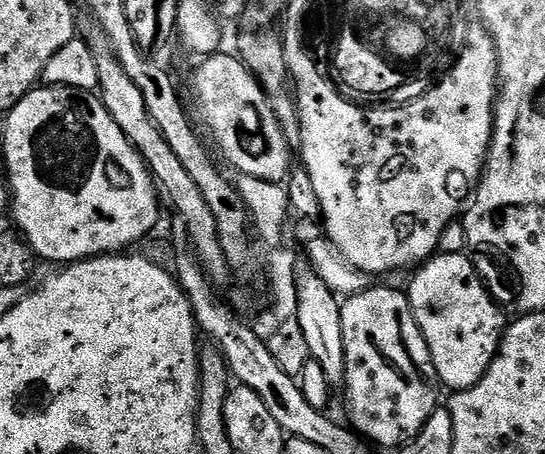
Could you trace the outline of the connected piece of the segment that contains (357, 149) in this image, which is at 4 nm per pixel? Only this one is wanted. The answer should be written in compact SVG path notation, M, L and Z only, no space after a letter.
M482 22L478 23L475 29L471 28L469 35L471 36L471 44L467 44L467 56L463 56L462 63L452 73L447 83L439 88L438 92L432 92L431 96L427 96L426 100L415 102L410 107L393 108L366 114L359 112L359 109L350 108L349 104L344 104L342 100L339 100L338 96L335 96L334 92L329 91L327 84L324 84L327 73L319 75L319 71L315 72L320 61L313 53L306 52L303 49L301 41L286 41L285 51L288 73L293 77L294 82L296 80L299 83L299 88L303 91L304 98L308 100L308 104L302 105L300 103L297 108L301 132L300 142L297 145L297 156L298 159L299 156L303 159L301 167L307 172L308 180L317 194L318 202L320 202L321 223L323 222L324 228L322 231L347 263L351 264L359 272L367 273L371 278L383 276L386 272L395 272L398 268L412 267L411 269L414 269L436 255L442 232L460 215L465 201L472 195L473 189L478 185L483 175L487 162L487 152L491 149L491 131L495 128L495 97L499 82L499 59L495 49L495 39L491 37L489 30Z

